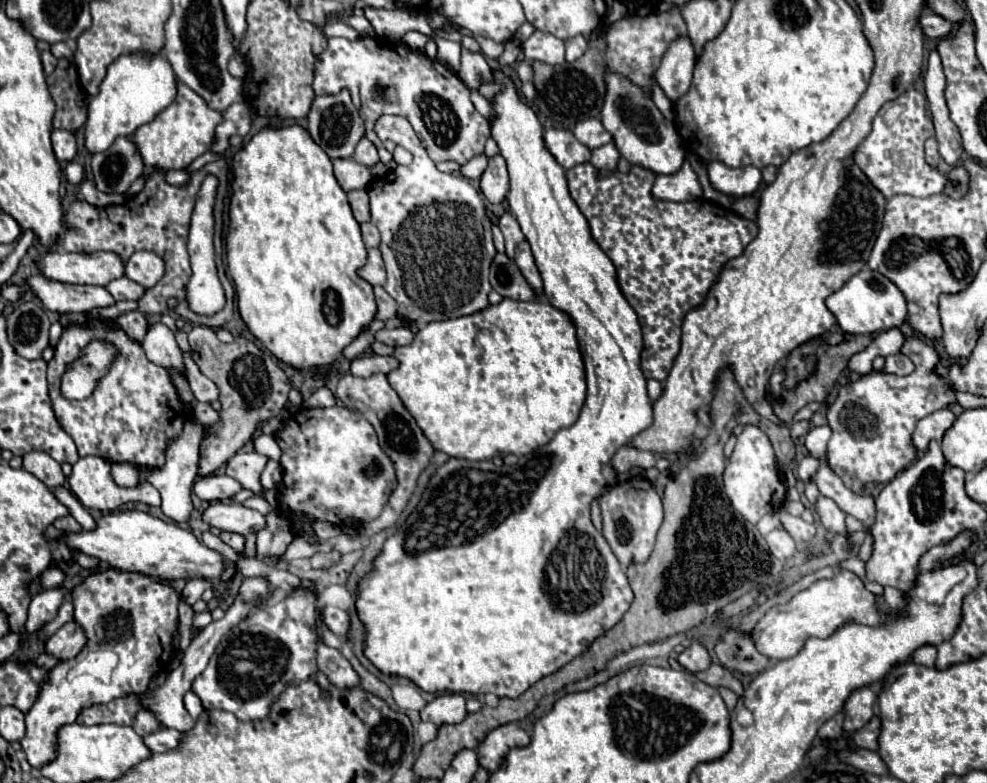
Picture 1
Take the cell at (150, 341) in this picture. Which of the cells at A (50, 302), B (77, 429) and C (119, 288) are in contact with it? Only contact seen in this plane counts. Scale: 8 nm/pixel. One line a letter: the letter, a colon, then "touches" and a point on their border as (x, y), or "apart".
A: apart
B: touches (169, 370)
C: apart

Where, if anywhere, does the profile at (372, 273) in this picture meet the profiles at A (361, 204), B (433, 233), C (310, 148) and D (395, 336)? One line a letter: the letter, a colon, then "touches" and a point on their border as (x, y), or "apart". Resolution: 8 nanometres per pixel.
A: apart
B: touches (384, 265)
C: touches (360, 268)
D: apart

